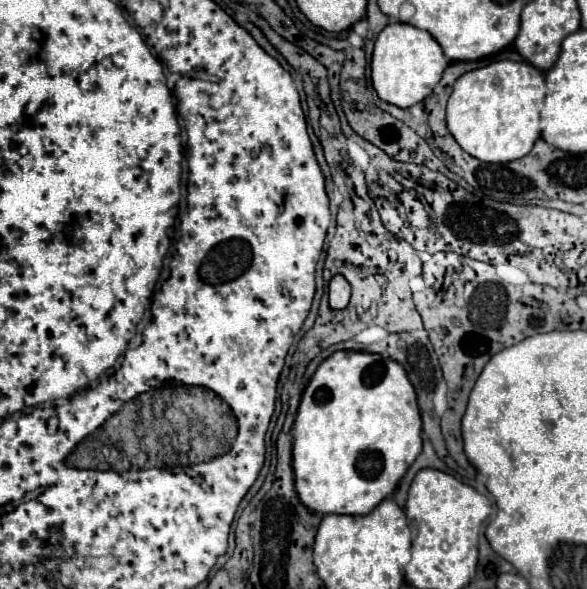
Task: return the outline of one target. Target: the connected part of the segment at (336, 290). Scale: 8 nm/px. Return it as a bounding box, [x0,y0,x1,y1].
[329,275,351,309]

